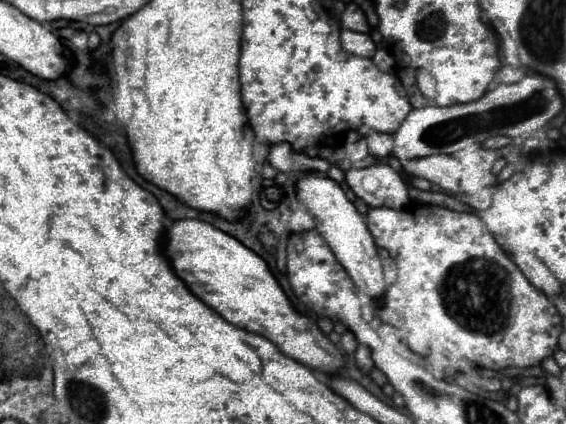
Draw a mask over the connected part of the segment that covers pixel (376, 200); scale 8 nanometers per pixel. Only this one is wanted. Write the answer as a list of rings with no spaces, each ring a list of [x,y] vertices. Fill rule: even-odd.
[[[373,164],[361,170],[347,172],[347,184],[369,206],[405,208],[410,204],[408,186],[399,172],[389,164]]]

